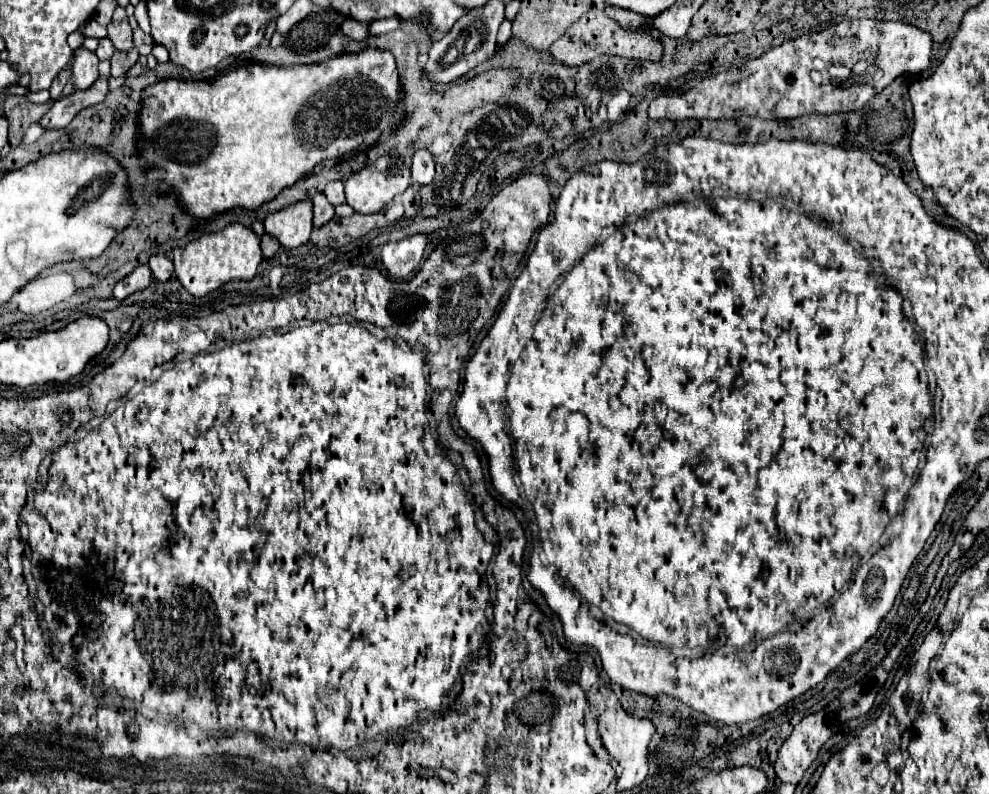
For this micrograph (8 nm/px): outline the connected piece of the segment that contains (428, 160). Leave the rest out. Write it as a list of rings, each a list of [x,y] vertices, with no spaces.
[[[418,149],[412,157],[412,181],[428,185],[434,179],[434,155],[428,149]]]

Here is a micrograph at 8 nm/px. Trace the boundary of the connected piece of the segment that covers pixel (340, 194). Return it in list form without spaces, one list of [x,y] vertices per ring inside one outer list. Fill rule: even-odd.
[[[330,181],[324,189],[324,195],[328,197],[328,201],[332,205],[340,205],[344,203],[344,183],[342,181]]]

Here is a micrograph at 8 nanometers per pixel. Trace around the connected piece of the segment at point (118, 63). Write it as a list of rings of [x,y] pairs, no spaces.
[[[134,47],[130,53],[116,51],[110,61],[112,61],[112,77],[120,77],[138,61],[138,49]]]

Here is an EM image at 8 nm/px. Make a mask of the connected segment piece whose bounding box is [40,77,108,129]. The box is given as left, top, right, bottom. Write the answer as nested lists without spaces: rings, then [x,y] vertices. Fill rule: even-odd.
[[[98,77],[92,87],[84,91],[78,89],[68,97],[56,99],[50,111],[40,119],[40,125],[44,129],[62,129],[76,117],[78,111],[104,101],[106,93],[108,93],[108,77]]]

